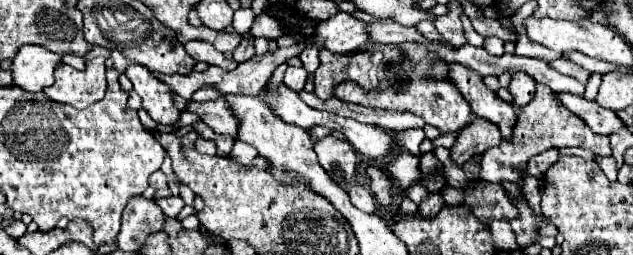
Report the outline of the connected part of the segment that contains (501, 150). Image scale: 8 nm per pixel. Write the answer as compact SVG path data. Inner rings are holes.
M536 82L534 98L520 108L518 120L512 128L512 136L504 138L500 146L488 148L484 152L484 164L480 162L480 178L486 182L520 182L520 168L528 164L528 160L548 148L566 148L566 146L582 146L590 148L596 156L610 156L610 138L594 134L580 116L568 112L560 100L556 100L556 92L552 92L546 84Z

